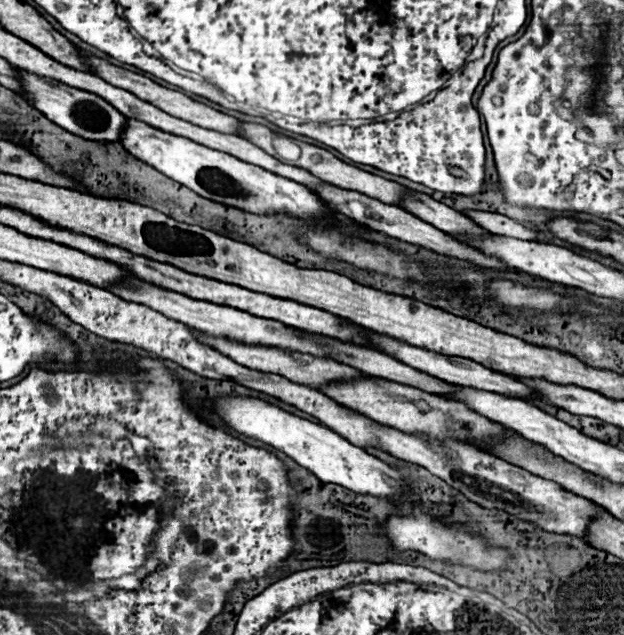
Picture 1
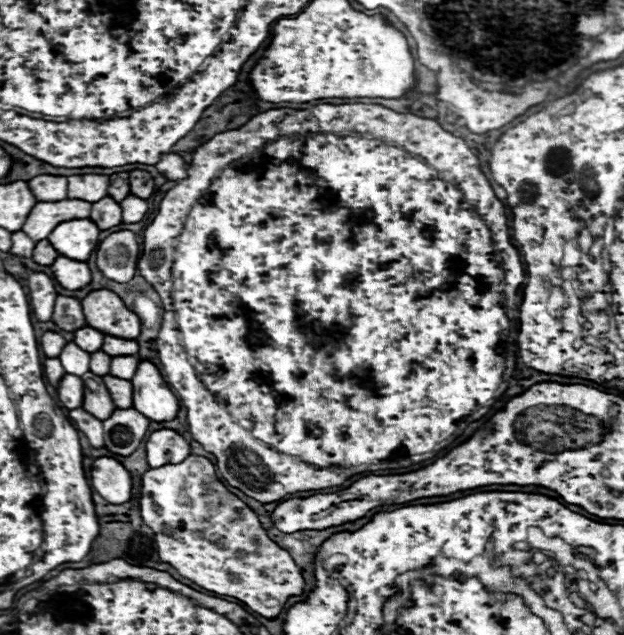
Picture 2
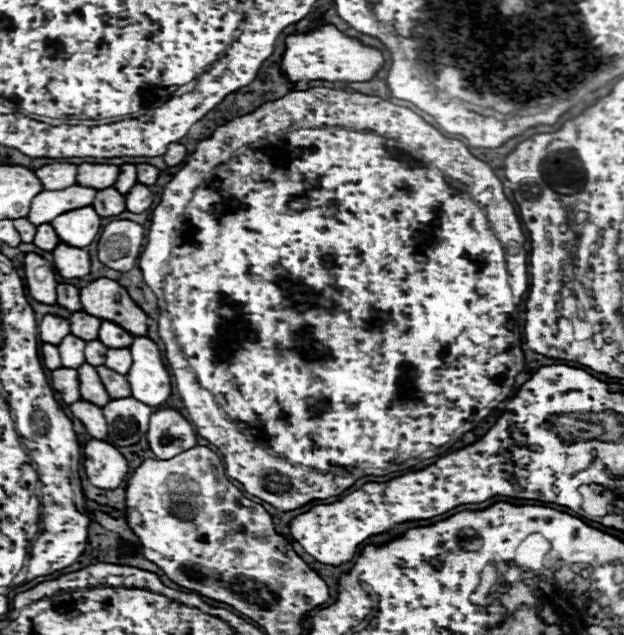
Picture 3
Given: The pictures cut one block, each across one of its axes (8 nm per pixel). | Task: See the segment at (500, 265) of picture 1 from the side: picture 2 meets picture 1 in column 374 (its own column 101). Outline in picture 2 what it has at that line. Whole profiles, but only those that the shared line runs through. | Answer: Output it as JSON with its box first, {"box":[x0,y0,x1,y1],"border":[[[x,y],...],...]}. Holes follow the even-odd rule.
{"box":[90,196,122,230],"border":[[[110,196],[102,198],[100,202],[94,202],[92,212],[90,212],[90,220],[96,226],[100,226],[100,230],[108,230],[112,226],[118,226],[122,222],[120,204],[114,202]]]}

